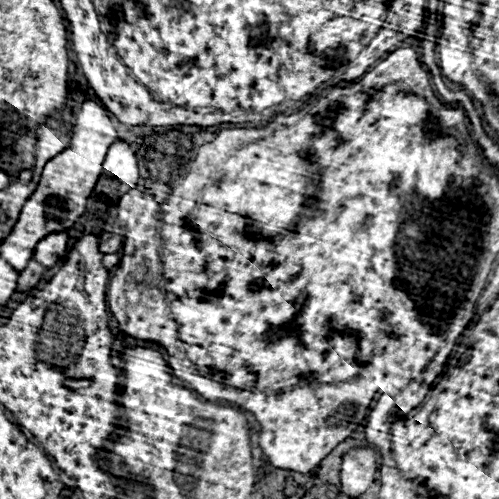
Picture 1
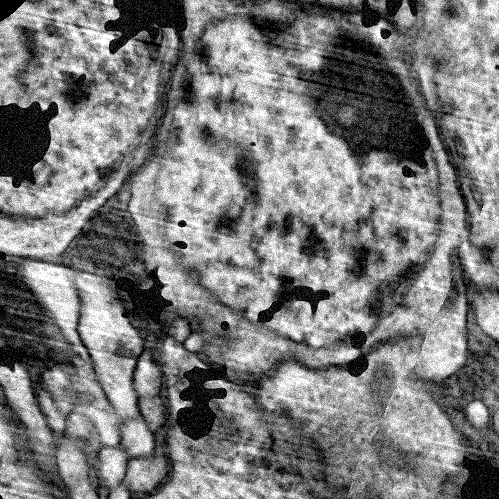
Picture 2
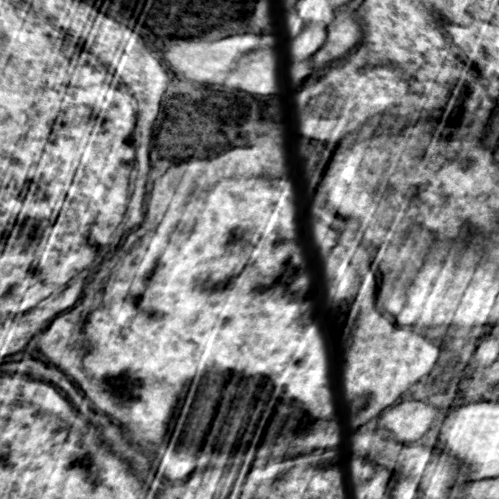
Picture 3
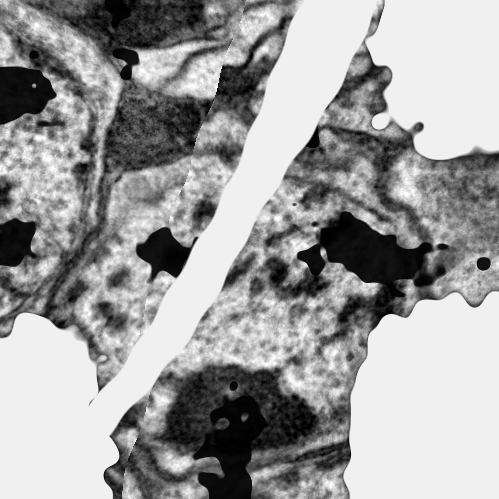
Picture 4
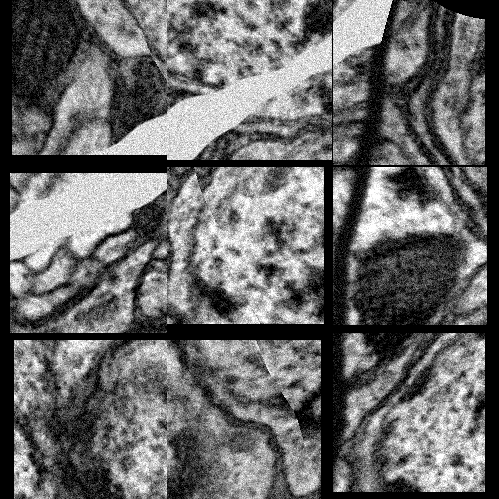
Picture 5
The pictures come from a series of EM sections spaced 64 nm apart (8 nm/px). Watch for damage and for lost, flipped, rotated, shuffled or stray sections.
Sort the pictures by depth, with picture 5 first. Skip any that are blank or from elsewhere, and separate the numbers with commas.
5, 3, 4, 2, 1

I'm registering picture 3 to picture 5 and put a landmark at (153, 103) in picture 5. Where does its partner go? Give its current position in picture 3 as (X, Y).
(207, 119)

